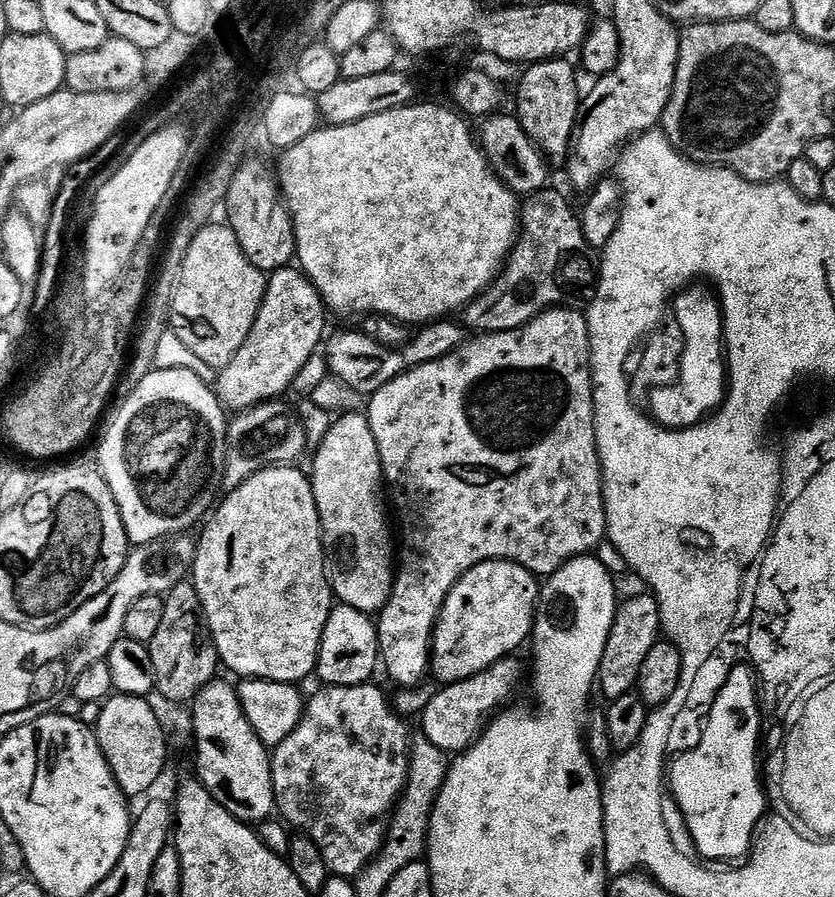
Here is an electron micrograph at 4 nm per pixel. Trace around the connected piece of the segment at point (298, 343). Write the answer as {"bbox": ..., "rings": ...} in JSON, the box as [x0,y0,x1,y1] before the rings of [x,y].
{"bbox":[213,266,312,410],"rings":[[[286,266],[277,267],[274,271],[269,275],[266,294],[249,336],[233,352],[229,364],[217,373],[216,382],[213,381],[213,390],[223,408],[235,410],[237,405],[243,404],[265,387],[291,387],[301,367],[311,361],[312,357],[307,353],[310,338],[305,330],[310,322],[306,318],[295,318],[296,312],[309,311],[312,306],[310,297],[302,290],[306,278],[301,271]]]}

